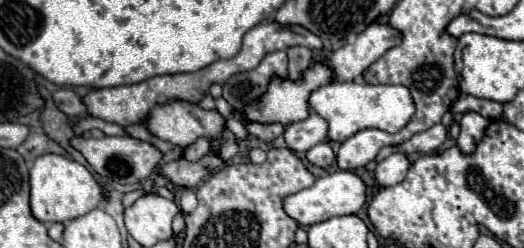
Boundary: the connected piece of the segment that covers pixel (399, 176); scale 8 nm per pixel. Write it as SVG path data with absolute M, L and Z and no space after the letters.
M393 153L389 155L387 159L383 159L377 169L375 169L375 179L383 185L383 187L389 187L389 185L397 185L405 179L407 175L407 169L409 169L409 157L405 153Z

